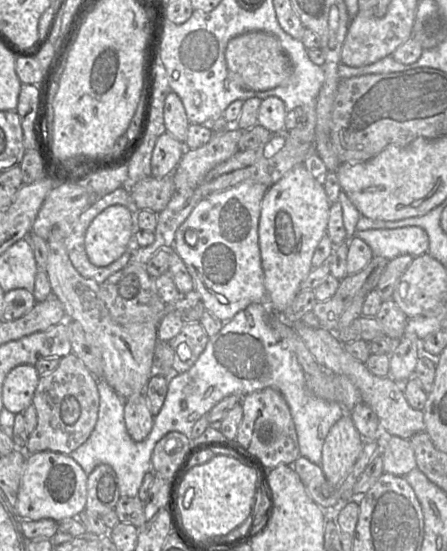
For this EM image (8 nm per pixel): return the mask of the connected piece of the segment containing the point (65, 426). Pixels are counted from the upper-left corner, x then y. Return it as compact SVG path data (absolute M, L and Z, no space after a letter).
M73 353L62 357L52 372L39 378L32 404L37 413L37 425L29 434L23 451L32 454L53 451L69 455L81 446L92 433L99 412L98 379Z

